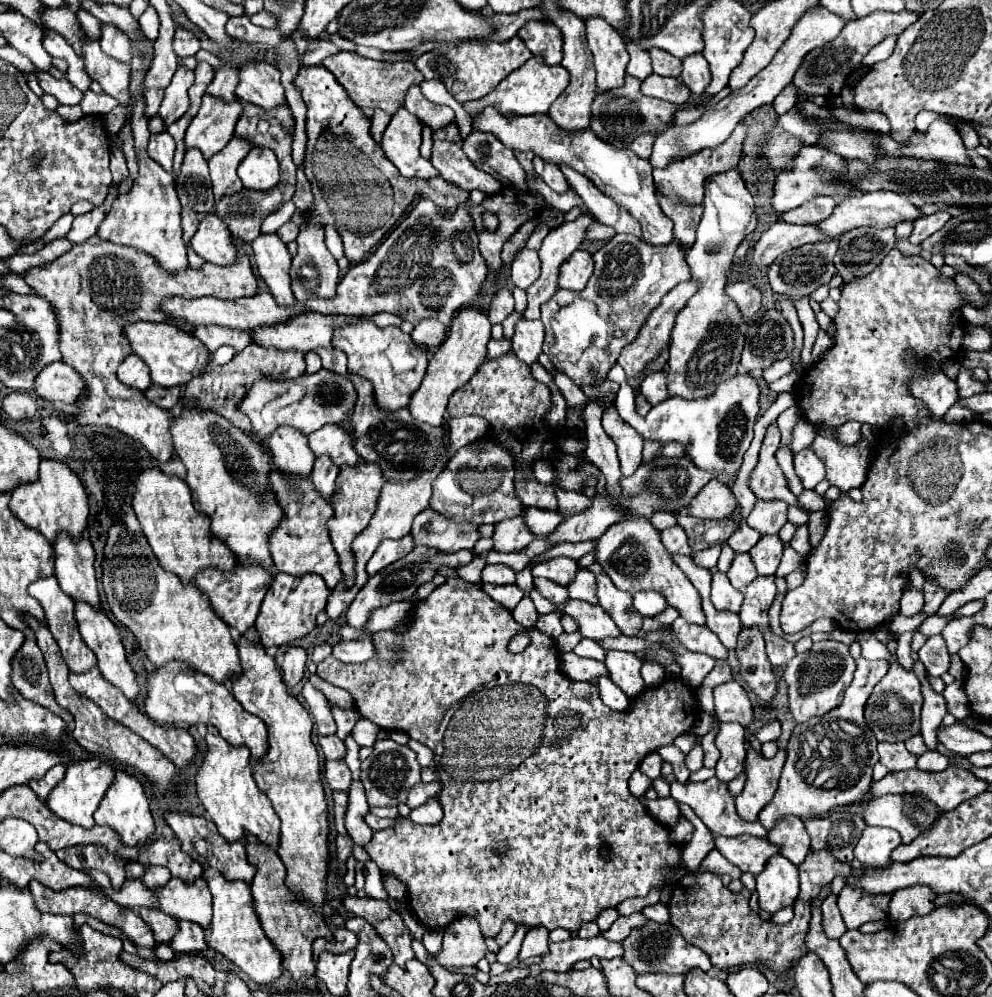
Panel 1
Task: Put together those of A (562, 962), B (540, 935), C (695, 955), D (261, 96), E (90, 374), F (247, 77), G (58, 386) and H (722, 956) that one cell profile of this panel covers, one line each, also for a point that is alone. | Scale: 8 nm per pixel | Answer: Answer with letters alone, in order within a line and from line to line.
A
B
C
D F
E
G
H

